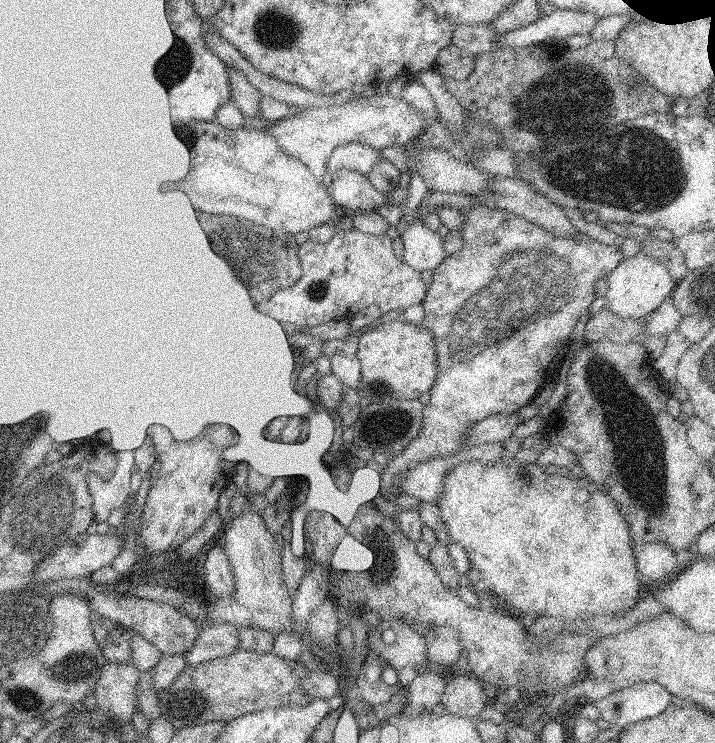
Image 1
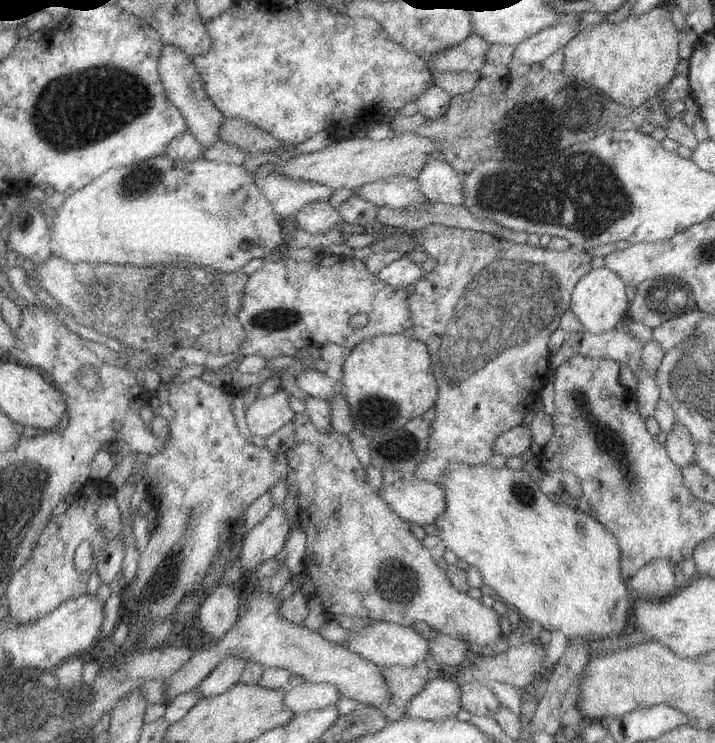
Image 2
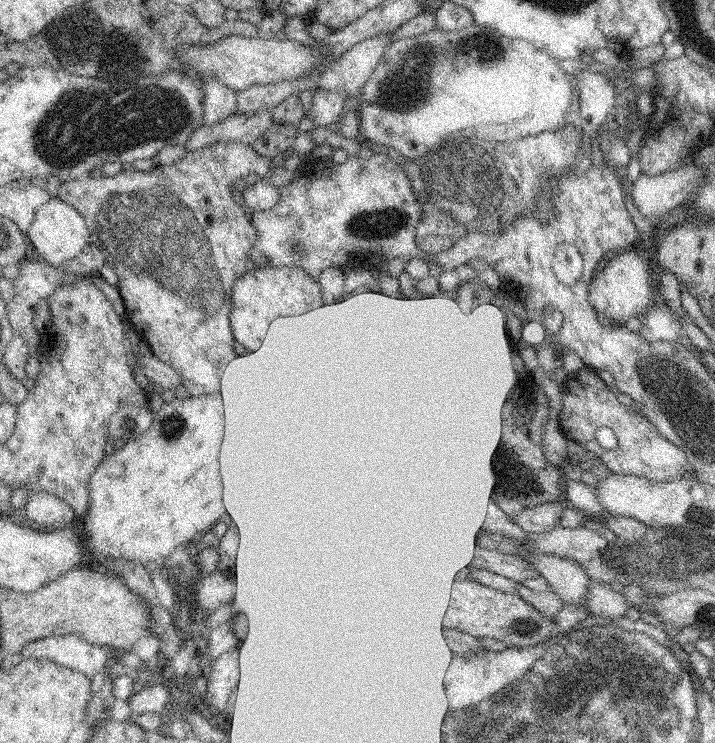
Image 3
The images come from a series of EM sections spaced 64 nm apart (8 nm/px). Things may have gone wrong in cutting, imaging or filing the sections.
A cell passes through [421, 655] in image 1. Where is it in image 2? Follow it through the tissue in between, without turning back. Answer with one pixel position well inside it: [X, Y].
[389, 645]

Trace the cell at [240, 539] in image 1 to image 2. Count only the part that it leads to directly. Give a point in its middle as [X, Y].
[257, 634]

